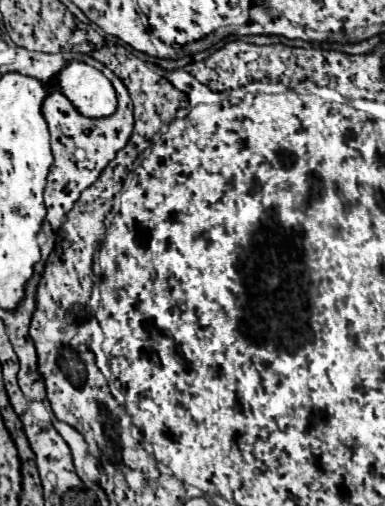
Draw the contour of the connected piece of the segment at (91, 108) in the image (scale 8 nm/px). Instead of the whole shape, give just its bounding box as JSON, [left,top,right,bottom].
[58,63,116,117]

